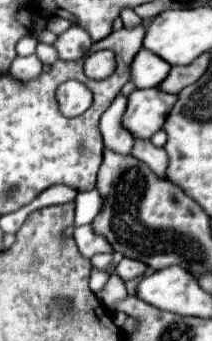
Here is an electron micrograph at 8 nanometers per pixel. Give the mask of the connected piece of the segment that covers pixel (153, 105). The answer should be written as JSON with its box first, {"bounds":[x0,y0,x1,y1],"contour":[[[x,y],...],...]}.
{"bounds":[122,88,176,138],"contour":[[[156,88],[150,90],[134,90],[128,96],[128,106],[122,116],[122,126],[134,138],[150,138],[158,132],[176,102],[174,94],[160,94]]]}

